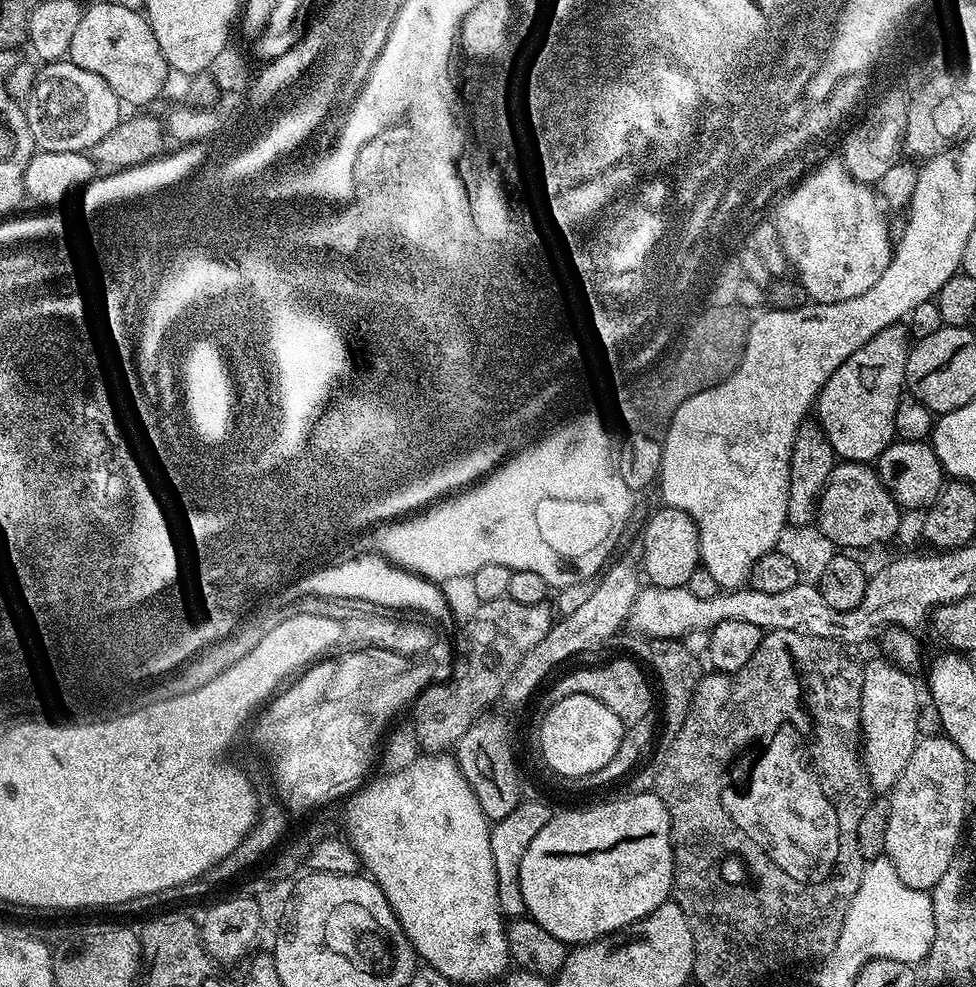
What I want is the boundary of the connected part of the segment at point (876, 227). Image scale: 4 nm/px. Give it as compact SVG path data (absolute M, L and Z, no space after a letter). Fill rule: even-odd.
M828 164L820 175L812 177L808 184L797 192L784 208L783 223L780 229L784 233L785 247L783 255L801 272L800 280L808 291L809 301L817 304L846 302L858 298L882 278L894 255L894 236L888 233L888 224L884 221L884 208L878 208L869 196L870 191L855 187L848 176L841 172L836 164Z

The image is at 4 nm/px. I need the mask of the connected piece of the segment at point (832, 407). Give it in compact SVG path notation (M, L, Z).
M903 323L891 324L870 338L866 346L854 350L822 386L814 412L820 415L818 423L824 429L824 437L841 461L867 464L893 443L896 436L894 410L898 410L898 402L906 388L904 375L909 351L907 327Z

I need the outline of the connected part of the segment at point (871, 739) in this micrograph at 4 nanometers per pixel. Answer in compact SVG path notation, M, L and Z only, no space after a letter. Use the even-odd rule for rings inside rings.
M888 658L872 660L863 665L864 681L860 695L860 734L862 737L862 767L868 778L868 787L873 793L891 792L898 782L902 770L906 770L906 762L910 762L910 754L914 754L914 746L918 739L916 727L920 724L920 696L916 693L916 684L905 669L899 668Z

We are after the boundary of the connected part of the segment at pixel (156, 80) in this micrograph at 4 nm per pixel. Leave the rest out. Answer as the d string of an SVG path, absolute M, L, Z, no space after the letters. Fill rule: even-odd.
M107 2L92 4L83 9L78 22L78 30L74 30L74 38L70 38L70 50L67 59L73 64L82 66L82 70L90 70L98 74L114 90L114 94L125 105L148 104L164 88L164 79L170 76L168 63L162 58L154 34L150 30L147 19L139 11L123 6L110 5Z

